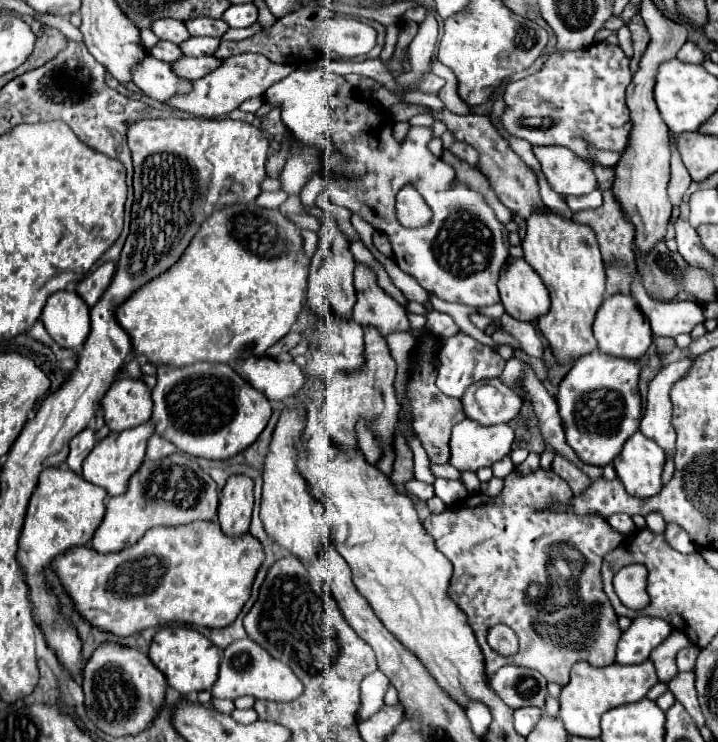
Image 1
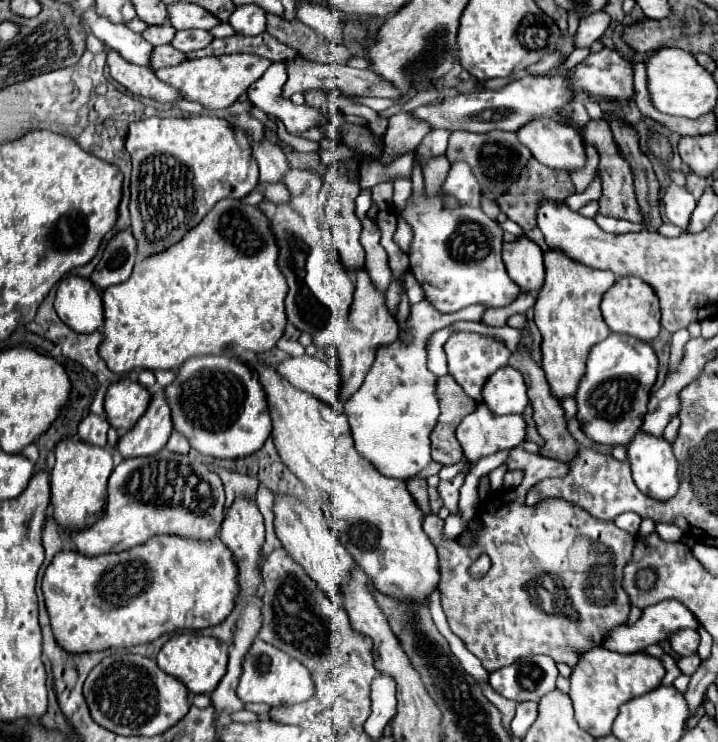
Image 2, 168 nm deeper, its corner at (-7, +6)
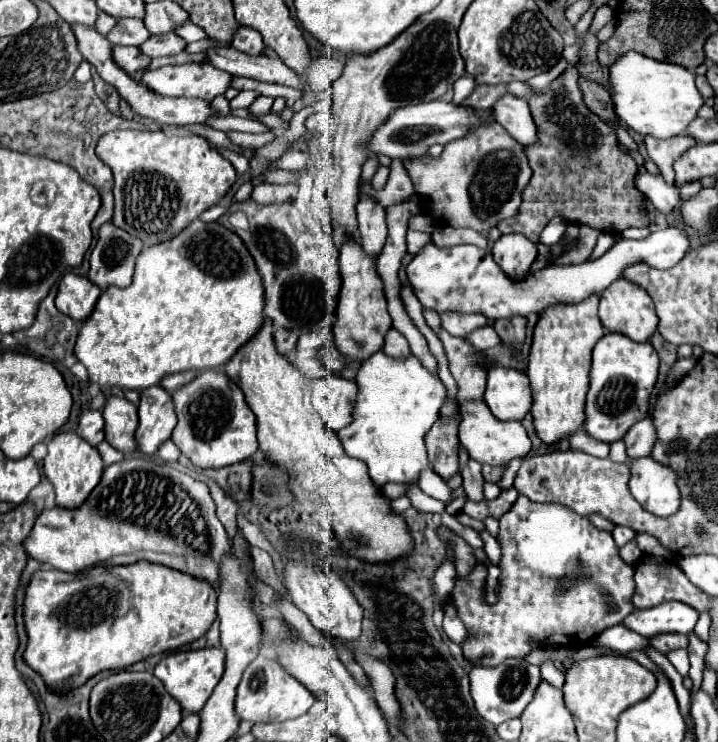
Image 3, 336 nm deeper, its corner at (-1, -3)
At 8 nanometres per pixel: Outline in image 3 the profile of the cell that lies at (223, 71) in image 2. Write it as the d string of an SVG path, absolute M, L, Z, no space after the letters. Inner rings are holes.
M175 65L147 71L141 79L141 85L149 91L163 97L197 97L211 101L215 95L227 91L231 75L215 69L213 65Z

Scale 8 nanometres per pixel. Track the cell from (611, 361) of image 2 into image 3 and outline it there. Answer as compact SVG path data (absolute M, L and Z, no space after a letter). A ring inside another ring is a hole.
M605 333L593 347L591 389L587 393L587 419L583 425L587 433L605 443L623 439L631 425L649 415L649 395L657 383L657 375L659 357L649 341L635 343L623 333Z

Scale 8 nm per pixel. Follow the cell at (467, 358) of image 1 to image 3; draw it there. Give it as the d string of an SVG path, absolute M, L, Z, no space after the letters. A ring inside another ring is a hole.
M423 311L423 317L427 321L427 325L439 335L447 359L449 359L449 369L459 385L459 403L467 401L467 399L481 399L483 391L485 391L485 379L487 379L487 369L479 365L477 361L477 351L467 345L463 339L449 335L443 327L441 327L441 319L439 315L435 315L433 311Z

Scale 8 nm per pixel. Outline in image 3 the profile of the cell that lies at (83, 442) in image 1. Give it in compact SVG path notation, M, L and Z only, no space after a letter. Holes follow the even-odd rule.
M87 409L87 411L81 413L77 435L87 439L91 445L99 445L105 439L101 409Z

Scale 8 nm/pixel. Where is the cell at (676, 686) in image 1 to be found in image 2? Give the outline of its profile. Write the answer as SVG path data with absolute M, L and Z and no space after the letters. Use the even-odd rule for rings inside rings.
M695 654L695 656L685 656L685 658L679 658L679 660L677 660L679 670L681 670L683 674L687 674L687 676L695 674L699 664L701 664L701 660L699 660L699 656L697 656L697 654Z

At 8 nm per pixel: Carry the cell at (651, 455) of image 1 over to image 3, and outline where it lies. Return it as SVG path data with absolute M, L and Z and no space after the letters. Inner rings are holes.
M653 457L631 459L631 493L641 507L657 517L673 515L681 505L681 493L673 469L657 463Z

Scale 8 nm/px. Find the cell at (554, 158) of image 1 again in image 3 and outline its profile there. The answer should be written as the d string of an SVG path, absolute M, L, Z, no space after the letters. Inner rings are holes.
M503 95L499 101L495 101L491 113L493 119L503 125L521 147L529 147L537 141L537 127L525 99L515 95Z

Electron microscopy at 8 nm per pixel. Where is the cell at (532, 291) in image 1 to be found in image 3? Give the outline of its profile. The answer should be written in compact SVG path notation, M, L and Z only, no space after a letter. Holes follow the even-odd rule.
M509 233L497 239L491 253L511 279L523 279L537 257L537 245L519 233Z

